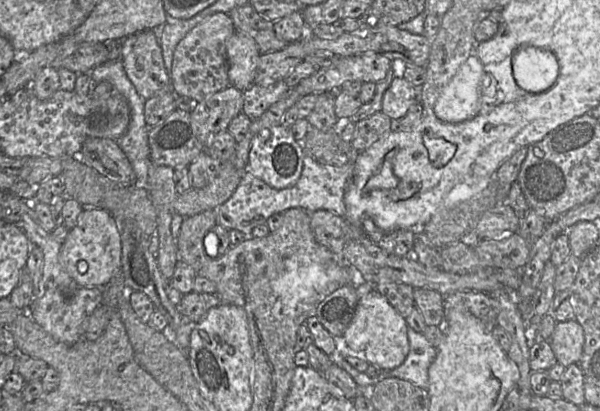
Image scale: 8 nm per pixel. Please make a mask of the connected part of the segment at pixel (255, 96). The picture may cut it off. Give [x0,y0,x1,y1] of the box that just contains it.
[242,80,289,121]

